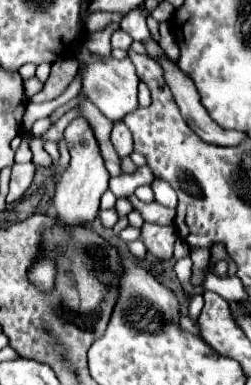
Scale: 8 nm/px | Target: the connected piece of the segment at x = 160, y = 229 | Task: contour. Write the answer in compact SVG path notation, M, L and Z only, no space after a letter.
M146 221L140 229L140 239L152 257L160 261L168 261L172 259L174 241L178 239L178 233L174 225L158 225Z

